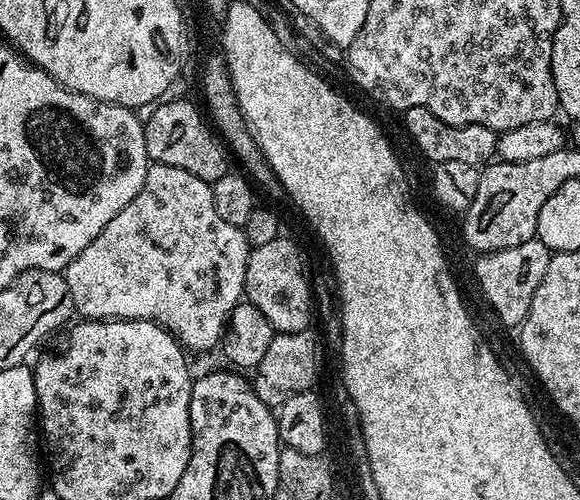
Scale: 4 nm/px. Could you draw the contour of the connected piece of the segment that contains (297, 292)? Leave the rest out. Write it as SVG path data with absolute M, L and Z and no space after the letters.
M280 238L248 251L243 295L246 303L257 306L257 310L269 318L276 333L305 332L312 327L311 280L302 254L291 240Z

